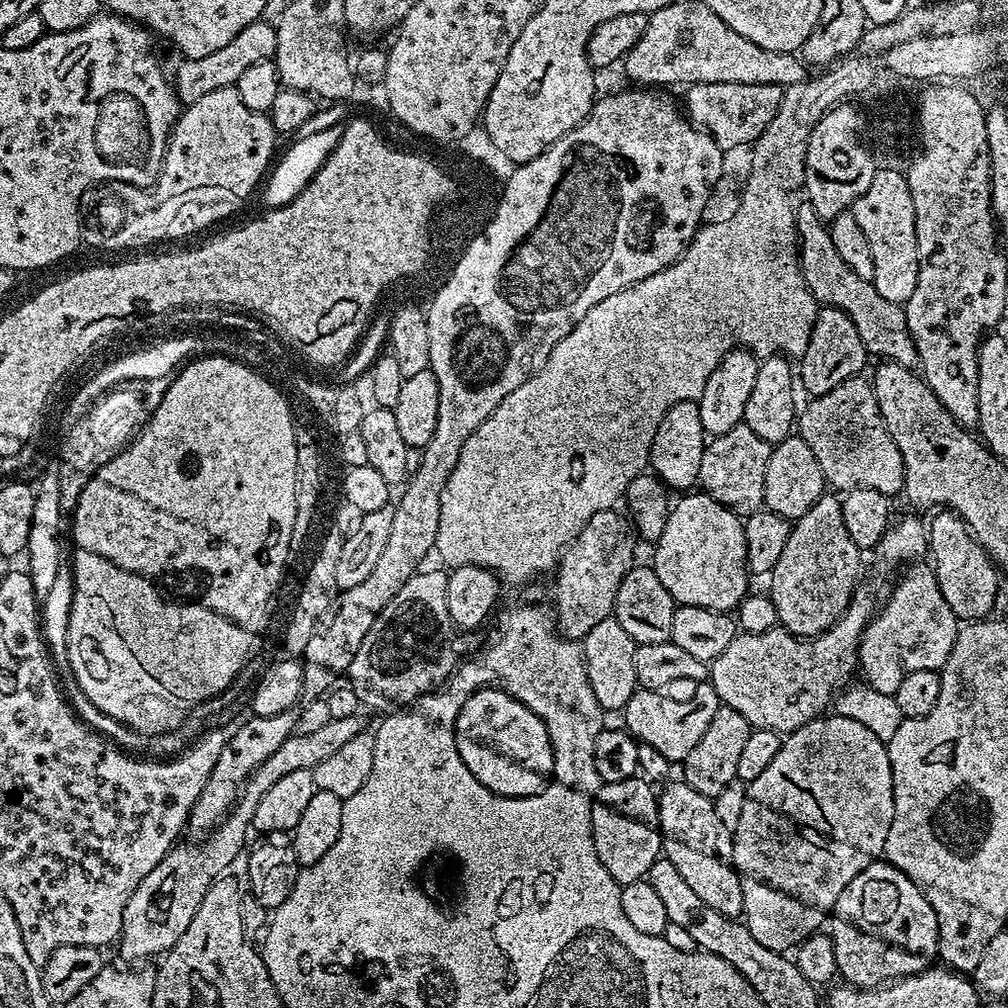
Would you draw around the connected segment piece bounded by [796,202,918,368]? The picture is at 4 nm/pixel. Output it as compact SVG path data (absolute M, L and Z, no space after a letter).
M807 202L797 207L796 235L800 270L814 299L829 308L841 308L852 319L854 326L858 326L858 335L873 357L884 356L880 358L901 364L904 368L912 368L917 363L918 355L903 307L882 298L872 281L858 278L858 274L854 274L854 270L850 270L850 266L838 258L838 250L834 250L825 221Z

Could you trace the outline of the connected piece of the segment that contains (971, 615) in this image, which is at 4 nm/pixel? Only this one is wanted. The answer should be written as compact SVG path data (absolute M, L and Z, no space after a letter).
M940 510L933 516L936 517L932 521L929 519L926 524L927 555L932 556L930 567L947 605L960 622L975 622L991 617L992 607L996 604L996 587L1001 579L992 557L974 539L964 519L955 512Z

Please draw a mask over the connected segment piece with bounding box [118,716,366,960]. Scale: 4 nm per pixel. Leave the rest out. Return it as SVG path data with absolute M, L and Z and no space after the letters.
M360 716L338 718L326 722L326 726L322 726L322 730L314 730L314 734L288 736L286 742L282 742L282 746L278 746L278 750L274 750L274 754L270 754L270 758L266 758L266 762L262 762L252 771L231 812L205 835L209 836L201 844L180 842L172 847L164 855L162 862L158 866L154 866L154 870L150 870L150 874L146 874L146 878L142 878L138 890L134 890L134 894L130 894L130 902L126 902L122 914L122 930L118 940L121 954L128 960L144 960L147 956L157 955L156 957L159 957L161 954L168 953L176 945L178 938L182 938L182 934L186 934L186 926L190 926L198 906L202 906L202 898L206 898L206 890L210 890L213 882L221 879L227 873L224 871L235 862L236 855L243 850L244 843L248 840L248 832L250 833L252 828L254 810L258 806L262 794L266 794L266 790L270 790L270 786L274 786L274 782L278 782L278 778L286 778L286 774L294 774L294 770L312 770L318 766L318 762L330 758L330 754L335 754L345 742L350 742L350 738L365 731L366 724L363 724L362 721Z

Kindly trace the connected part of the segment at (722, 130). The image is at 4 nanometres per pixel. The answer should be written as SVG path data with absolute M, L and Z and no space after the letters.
M718 82L717 84L693 84L687 89L688 108L686 104L686 115L693 124L699 126L709 136L714 138L718 147L725 150L740 148L751 140L759 141L768 129L768 123L776 117L781 104L785 103L785 89L778 84L762 86L761 84L731 84L730 82Z

